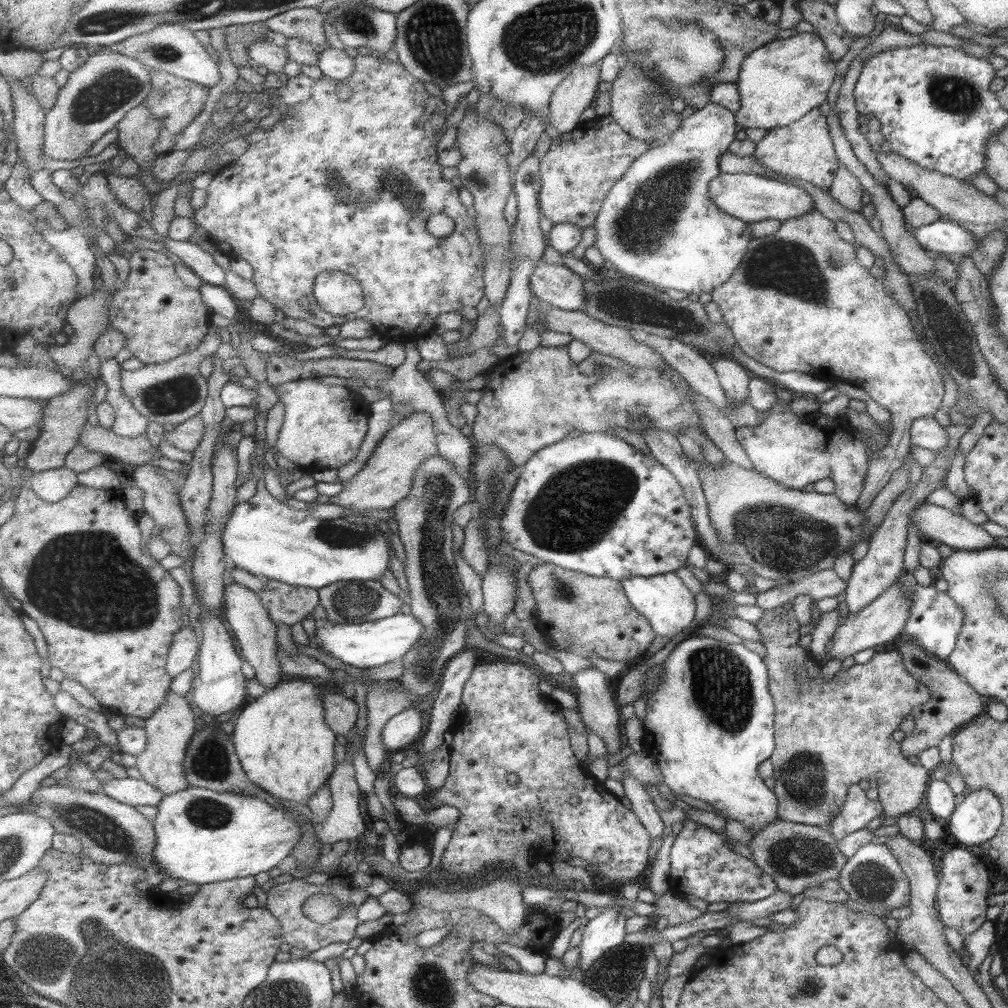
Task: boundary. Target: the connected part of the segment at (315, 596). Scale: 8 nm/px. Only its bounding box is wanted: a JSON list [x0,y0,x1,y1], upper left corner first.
[260,580,321,626]

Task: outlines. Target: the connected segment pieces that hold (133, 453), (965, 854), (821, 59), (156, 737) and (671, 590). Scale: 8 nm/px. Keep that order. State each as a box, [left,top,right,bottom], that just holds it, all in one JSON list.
[[80,423,162,468],[936,848,991,938],[735,32,838,128],[138,690,198,796],[619,573,695,639]]

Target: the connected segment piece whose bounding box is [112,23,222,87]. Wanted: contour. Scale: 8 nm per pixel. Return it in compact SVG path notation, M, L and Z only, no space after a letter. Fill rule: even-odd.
M161 24L150 32L137 34L112 48L116 52L138 58L153 70L164 70L204 86L216 86L222 80L219 61L216 62L212 58L212 54L206 50L206 45L198 38L195 30L181 24Z

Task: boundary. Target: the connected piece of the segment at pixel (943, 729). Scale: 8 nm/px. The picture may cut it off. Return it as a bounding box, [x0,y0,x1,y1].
[886,637,988,759]

